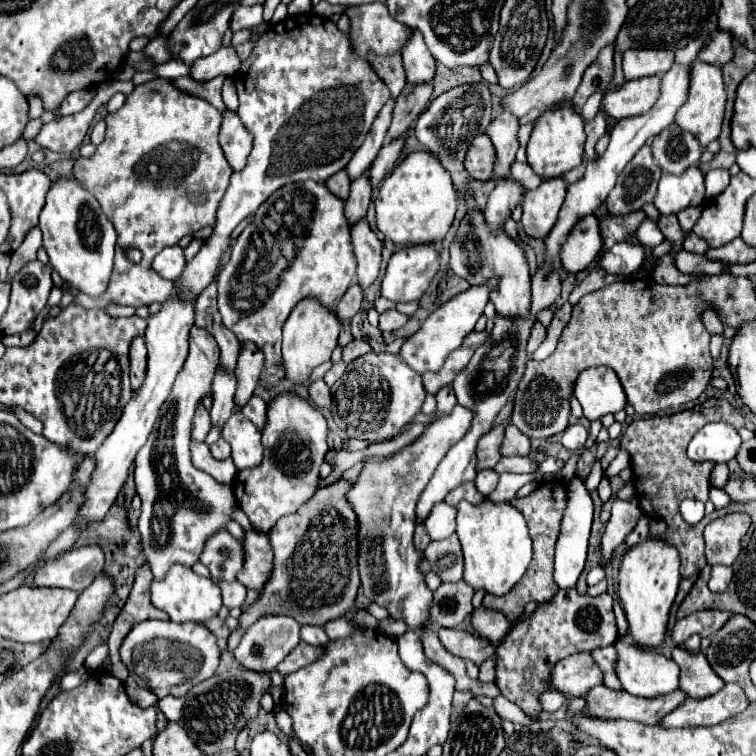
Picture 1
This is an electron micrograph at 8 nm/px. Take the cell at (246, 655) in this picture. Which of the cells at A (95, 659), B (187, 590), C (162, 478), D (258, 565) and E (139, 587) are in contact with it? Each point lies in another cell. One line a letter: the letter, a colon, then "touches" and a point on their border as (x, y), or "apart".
A: apart
B: apart
C: apart
D: apart
E: apart

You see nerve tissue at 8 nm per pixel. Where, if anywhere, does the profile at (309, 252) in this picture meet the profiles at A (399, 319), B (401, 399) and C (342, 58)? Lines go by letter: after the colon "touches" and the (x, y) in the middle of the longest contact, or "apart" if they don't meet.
A: apart
B: apart
C: touches (280, 188)

